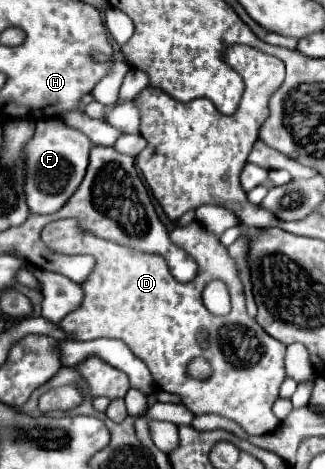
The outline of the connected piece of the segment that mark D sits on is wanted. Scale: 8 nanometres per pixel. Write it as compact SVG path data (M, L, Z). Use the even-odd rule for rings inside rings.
M74 219L46 225L42 241L54 252L64 251L66 255L84 253L96 259L90 277L80 283L84 291L80 307L70 311L58 325L74 341L100 337L122 339L130 351L146 363L156 387L178 395L194 415L216 413L230 417L250 435L272 433L278 427L280 421L272 413L272 403L276 401L278 389L286 377L286 345L270 337L258 321L246 313L236 267L226 249L218 247L218 237L214 233L206 231L196 221L186 227L176 227L170 233L170 241L190 253L198 263L198 275L190 283L178 283L170 275L162 255L138 253L130 247L82 233ZM218 261L228 261L228 271L218 271ZM212 279L224 281L230 289L232 311L226 317L214 317L202 305L200 293ZM202 343L208 343L210 347L204 349ZM196 357L204 357L212 365L214 375L206 379L190 377L188 365Z

